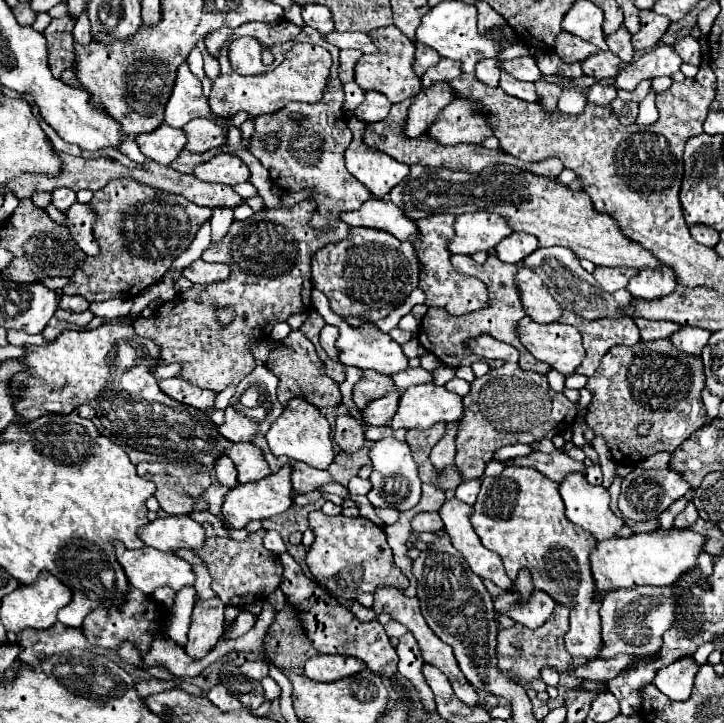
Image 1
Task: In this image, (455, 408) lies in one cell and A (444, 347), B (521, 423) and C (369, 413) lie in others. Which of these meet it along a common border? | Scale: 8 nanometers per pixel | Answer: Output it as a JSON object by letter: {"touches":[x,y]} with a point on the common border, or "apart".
{"A":"apart","B":{"touches":[462,409]},"C":{"touches":[395,408]}}

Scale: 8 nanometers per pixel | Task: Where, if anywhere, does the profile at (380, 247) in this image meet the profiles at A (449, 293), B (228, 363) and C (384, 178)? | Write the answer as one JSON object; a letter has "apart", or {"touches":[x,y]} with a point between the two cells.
{"A":{"touches":[416,259]},"B":{"touches":[309,264]},"C":"apart"}

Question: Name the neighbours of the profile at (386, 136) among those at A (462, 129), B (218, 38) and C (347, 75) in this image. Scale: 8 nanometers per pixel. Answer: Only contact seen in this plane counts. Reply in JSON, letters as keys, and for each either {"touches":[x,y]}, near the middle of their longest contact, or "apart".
{"A":{"touches":[450,145]},"B":"apart","C":"apart"}

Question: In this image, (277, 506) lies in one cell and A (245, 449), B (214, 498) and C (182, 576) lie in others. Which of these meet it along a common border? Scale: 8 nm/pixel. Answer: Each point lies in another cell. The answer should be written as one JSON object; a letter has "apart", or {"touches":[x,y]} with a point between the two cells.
{"A":{"touches":[254,481]},"B":{"touches":[222,504]},"C":"apart"}

